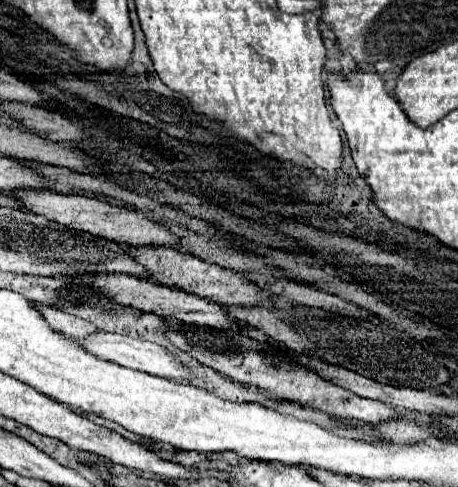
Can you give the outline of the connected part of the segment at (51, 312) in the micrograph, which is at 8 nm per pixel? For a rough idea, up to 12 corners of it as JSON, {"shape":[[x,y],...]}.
{"shape":[[32,305],[48,319],[54,331],[84,339],[96,331],[92,323],[44,307]]}

